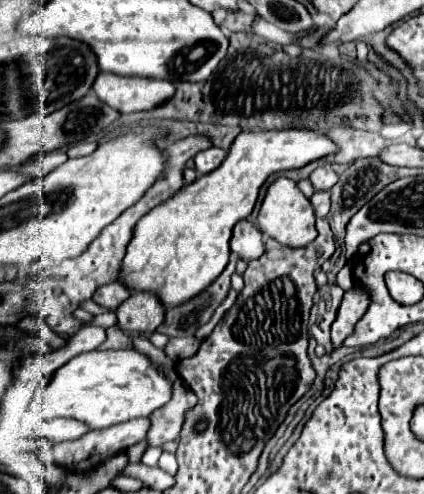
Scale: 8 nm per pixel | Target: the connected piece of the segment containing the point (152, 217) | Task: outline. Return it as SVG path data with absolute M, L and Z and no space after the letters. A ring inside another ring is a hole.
M283 128L283 130L265 130L265 132L239 132L239 136L233 140L227 158L223 160L223 164L197 178L193 184L181 188L181 192L177 192L171 200L159 204L157 208L153 208L149 214L145 214L135 230L133 230L133 238L127 246L127 256L123 260L123 270L121 270L121 280L131 288L131 290L147 290L147 292L155 292L163 304L171 304L171 306L179 306L185 300L193 298L195 294L199 294L203 288L207 288L207 284L211 284L219 272L223 272L223 268L229 262L231 250L229 250L229 240L231 240L231 232L233 226L241 220L247 218L253 212L253 206L257 202L259 190L261 186L267 182L267 178L271 174L277 172L285 172L285 170L297 170L307 166L313 160L337 154L339 146L321 130L313 130L313 128Z

